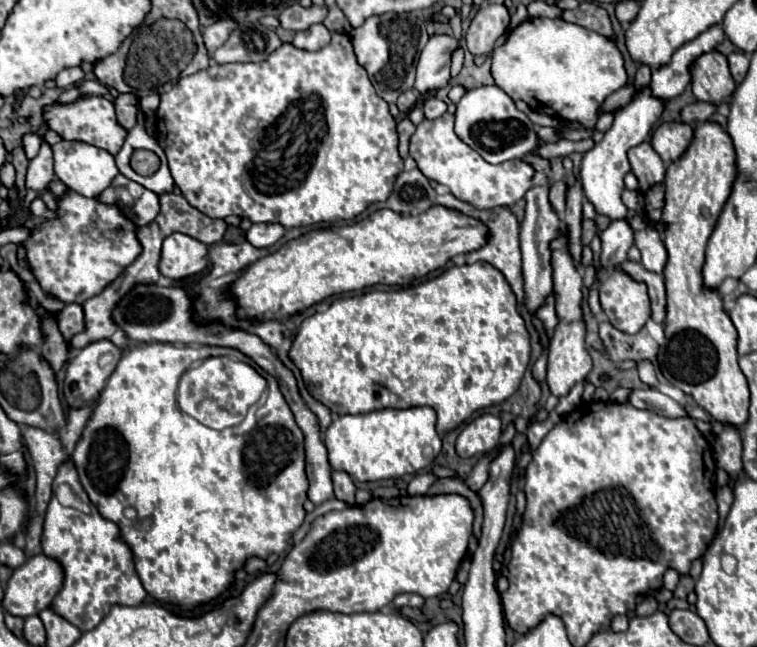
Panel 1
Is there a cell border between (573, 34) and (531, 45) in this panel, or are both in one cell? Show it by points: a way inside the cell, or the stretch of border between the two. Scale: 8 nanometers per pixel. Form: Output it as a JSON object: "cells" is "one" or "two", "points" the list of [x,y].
{"cells":"one","points":[[552,37]]}

